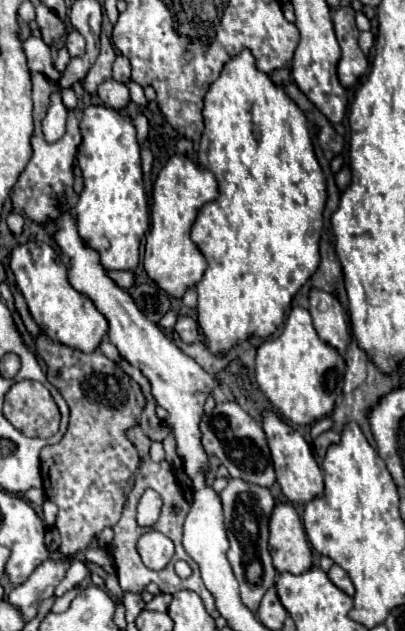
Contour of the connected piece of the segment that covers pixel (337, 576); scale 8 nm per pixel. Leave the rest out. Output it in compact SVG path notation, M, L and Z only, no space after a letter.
M334 564L334 566L328 570L328 578L330 578L342 592L346 592L348 596L354 596L354 586L352 586L348 574L346 574L338 564Z

